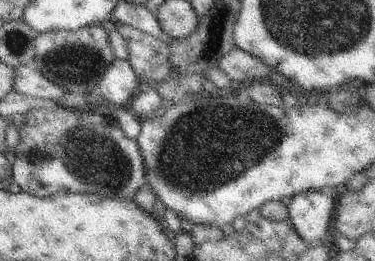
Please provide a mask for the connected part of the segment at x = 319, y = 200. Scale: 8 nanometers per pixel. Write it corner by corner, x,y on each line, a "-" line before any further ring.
329,190
304,191
290,199
288,217
308,245
316,245
326,237
337,200

